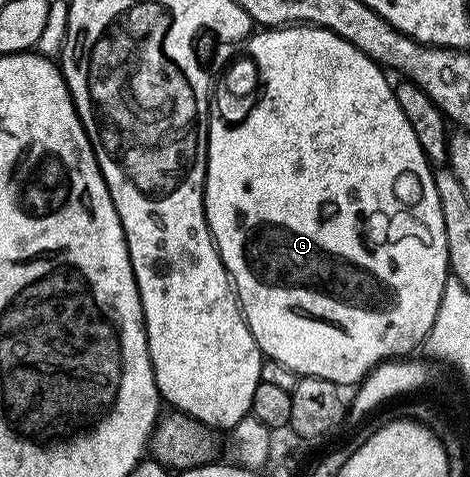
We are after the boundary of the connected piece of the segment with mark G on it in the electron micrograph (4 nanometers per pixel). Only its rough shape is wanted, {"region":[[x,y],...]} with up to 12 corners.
{"region":[[266,27],[210,122],[210,234],[263,354],[354,387],[450,260],[383,66]]}

